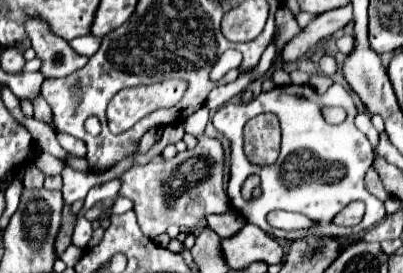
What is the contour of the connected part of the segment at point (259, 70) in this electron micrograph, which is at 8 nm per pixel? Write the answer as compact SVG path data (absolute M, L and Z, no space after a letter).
M271 43L271 45L265 49L265 55L261 57L261 61L259 61L253 69L241 71L235 81L231 81L231 83L227 83L227 85L215 87L215 89L211 91L211 95L207 97L207 107L209 107L211 111L215 111L215 109L219 109L223 103L229 103L235 95L243 93L249 83L261 79L261 77L269 71L269 67L273 65L273 59L275 59L275 45Z

